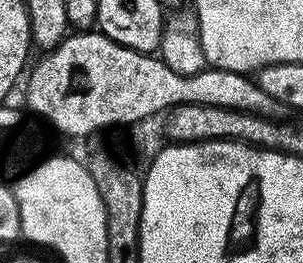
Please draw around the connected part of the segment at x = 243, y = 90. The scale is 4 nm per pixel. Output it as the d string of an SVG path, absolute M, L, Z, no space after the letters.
M100 31L70 32L54 49L40 55L42 57L37 62L32 62L24 82L28 112L42 117L53 129L58 126L68 128L79 139L112 125L130 127L145 123L156 113L164 114L187 103L227 107L272 119L280 118L283 113L279 102L259 88L252 76L206 67L197 74L184 77L171 71L160 56L123 47Z

